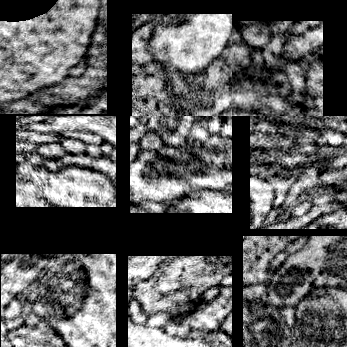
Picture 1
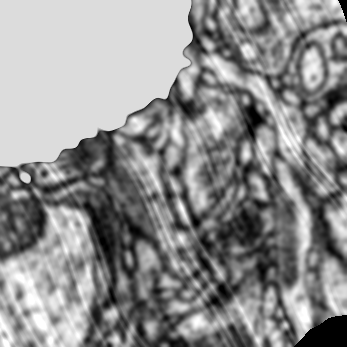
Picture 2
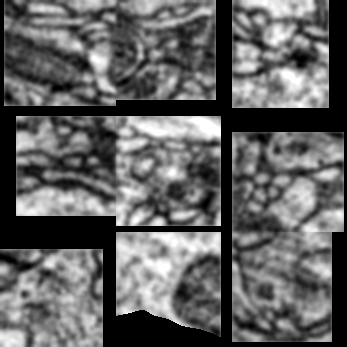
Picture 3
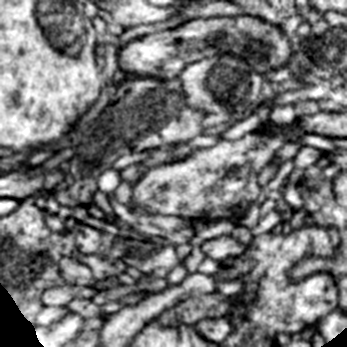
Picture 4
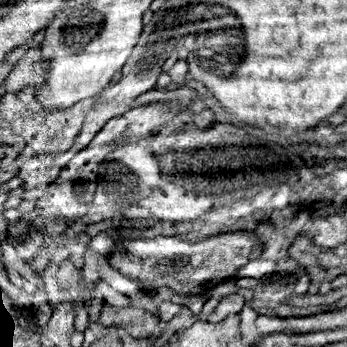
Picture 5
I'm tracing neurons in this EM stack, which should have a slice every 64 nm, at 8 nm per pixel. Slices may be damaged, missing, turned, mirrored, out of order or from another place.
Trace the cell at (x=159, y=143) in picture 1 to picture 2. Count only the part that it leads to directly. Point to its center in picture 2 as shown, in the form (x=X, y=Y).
(x=257, y=185)

